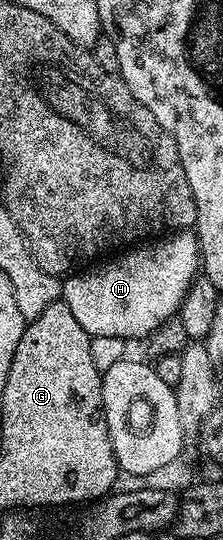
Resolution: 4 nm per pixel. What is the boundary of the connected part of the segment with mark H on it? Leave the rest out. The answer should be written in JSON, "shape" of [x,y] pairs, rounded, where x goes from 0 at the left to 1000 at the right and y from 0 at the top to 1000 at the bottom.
{"shape":[[[852,426],[785,428],[493,480],[471,483],[480,489],[462,496],[354,502],[274,520],[274,554],[404,624],[668,626],[812,572],[839,537],[897,504],[888,441]]]}

